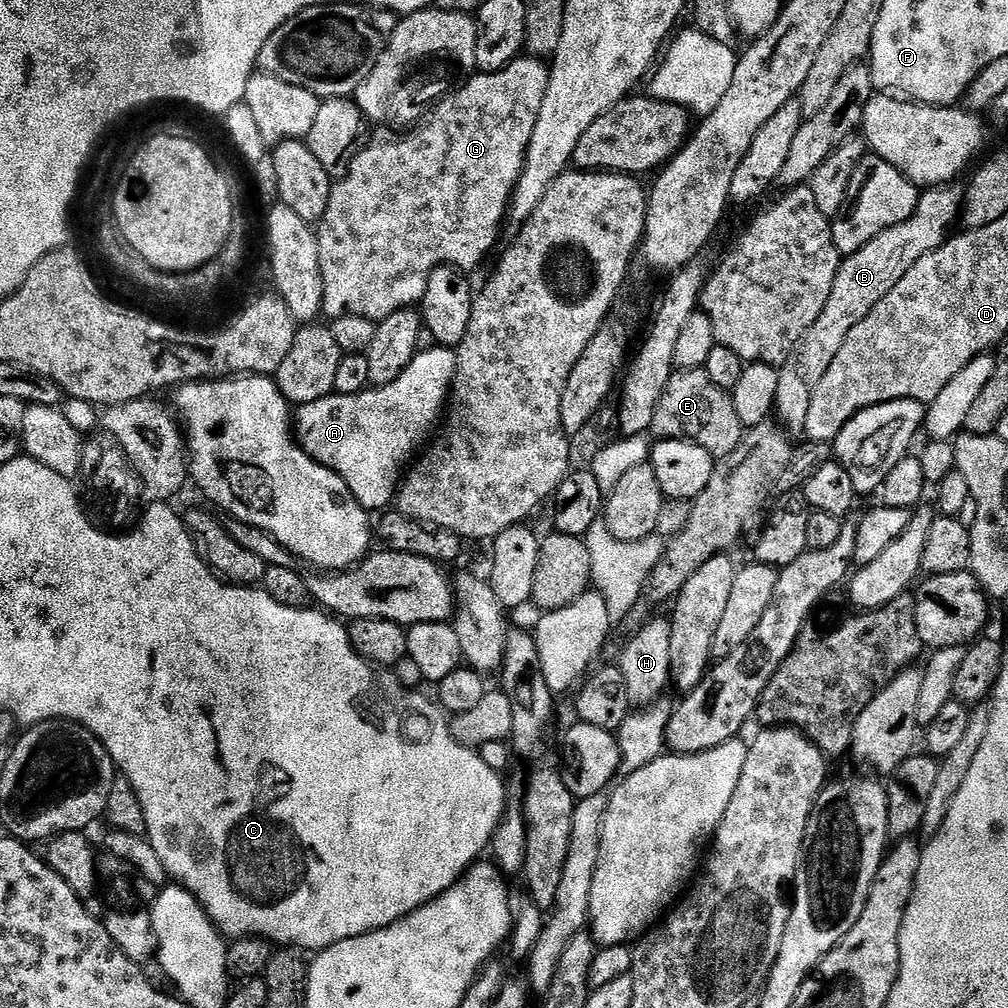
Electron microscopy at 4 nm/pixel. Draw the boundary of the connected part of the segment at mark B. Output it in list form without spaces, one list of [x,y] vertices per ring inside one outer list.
[[[937,186],[927,189],[917,199],[916,209],[905,220],[882,230],[859,250],[841,259],[822,312],[778,368],[774,412],[776,416],[780,415],[779,423],[789,433],[803,433],[812,391],[818,386],[822,374],[826,374],[830,362],[834,362],[834,354],[842,350],[846,334],[850,334],[850,330],[854,330],[854,326],[862,322],[866,314],[870,314],[872,307],[904,277],[906,270],[910,270],[918,258],[944,245],[953,231],[952,222],[955,218],[957,221],[961,210],[962,192],[959,187]]]

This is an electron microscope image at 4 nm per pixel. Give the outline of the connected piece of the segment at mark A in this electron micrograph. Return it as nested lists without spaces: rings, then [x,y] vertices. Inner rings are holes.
[[[448,346],[424,351],[417,351],[394,382],[369,387],[356,396],[331,394],[295,409],[295,443],[307,456],[338,474],[365,510],[384,510],[393,503],[406,465],[445,411],[456,378],[455,351]]]

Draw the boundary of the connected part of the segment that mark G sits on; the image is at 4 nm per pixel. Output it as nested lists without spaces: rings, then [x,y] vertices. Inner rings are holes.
[[[524,59],[512,60],[497,72],[480,72],[468,78],[468,81],[453,96],[446,97],[445,95],[439,101],[441,104],[432,113],[429,111],[411,129],[413,132],[409,136],[402,137],[397,144],[372,144],[369,148],[361,147],[353,155],[347,174],[333,183],[326,214],[318,222],[318,254],[322,266],[322,306],[325,317],[361,316],[377,322],[385,320],[390,314],[403,308],[412,308],[423,301],[428,289],[428,279],[435,268],[444,265],[461,270],[476,268],[487,256],[488,250],[496,242],[496,235],[500,232],[500,219],[502,221],[505,219],[508,201],[512,199],[512,190],[516,187],[516,180],[524,169],[524,155],[528,149],[530,134],[534,130],[536,111],[540,108],[542,86],[548,82],[549,69],[545,65],[543,68],[540,65],[543,63],[539,59]]]

